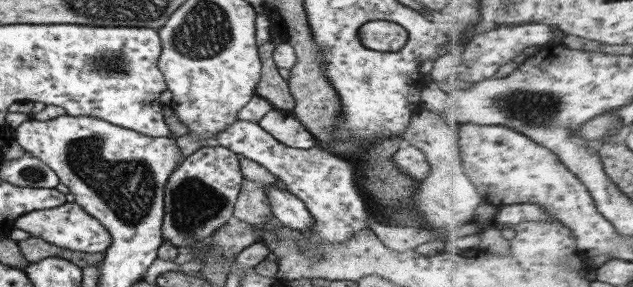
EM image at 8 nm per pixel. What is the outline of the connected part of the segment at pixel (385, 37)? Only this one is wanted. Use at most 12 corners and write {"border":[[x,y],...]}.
{"border":[[389,21],[366,22],[357,32],[370,51],[396,52],[406,30]]}

